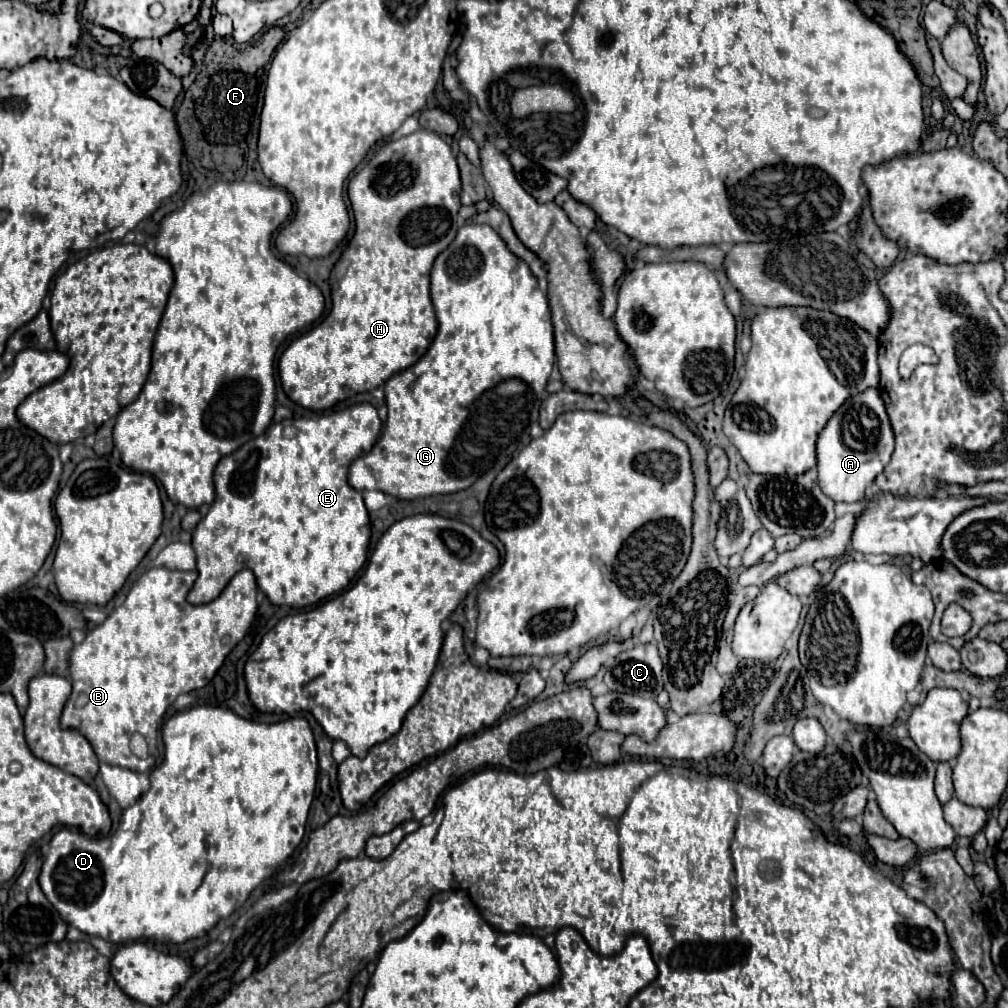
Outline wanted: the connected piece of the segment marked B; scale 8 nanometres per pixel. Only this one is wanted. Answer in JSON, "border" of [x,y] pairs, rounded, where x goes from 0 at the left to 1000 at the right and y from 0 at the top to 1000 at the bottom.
{"border":[[[150,564],[142,568],[124,598],[88,626],[82,638],[72,642],[72,650],[68,650],[72,686],[61,709],[61,723],[70,721],[82,727],[100,757],[136,766],[151,763],[151,749],[138,753],[130,747],[130,729],[140,727],[148,737],[148,747],[156,749],[154,731],[168,697],[180,688],[203,682],[233,638],[248,626],[255,608],[255,578],[247,564],[237,566],[223,586],[203,600],[188,600],[184,596],[186,583],[194,574],[194,565]]]}

